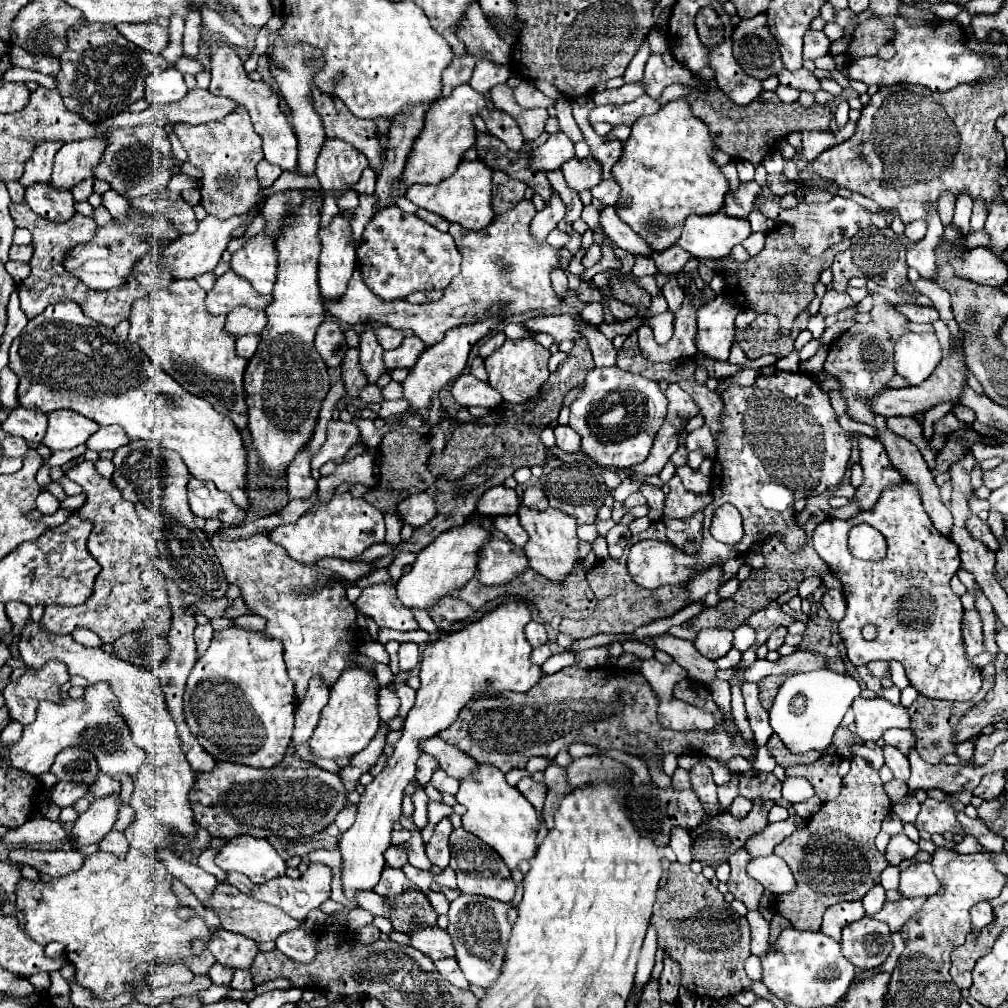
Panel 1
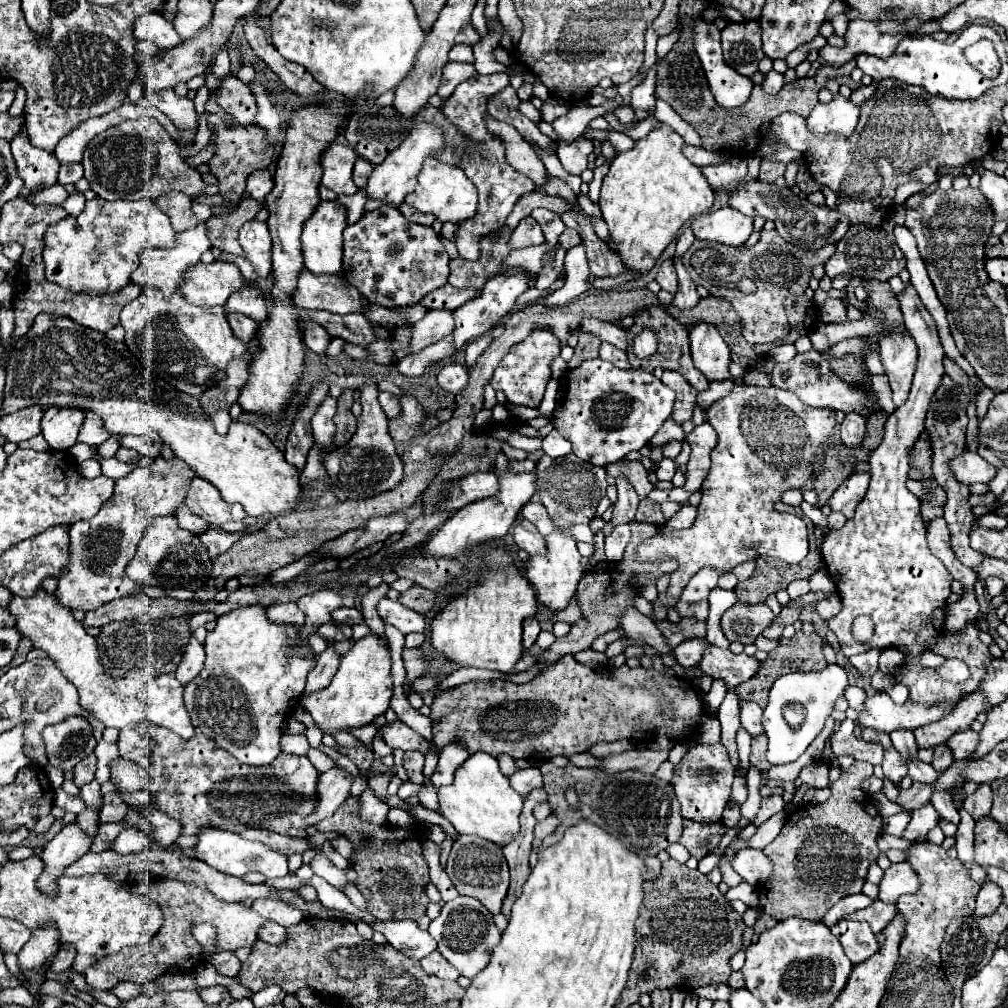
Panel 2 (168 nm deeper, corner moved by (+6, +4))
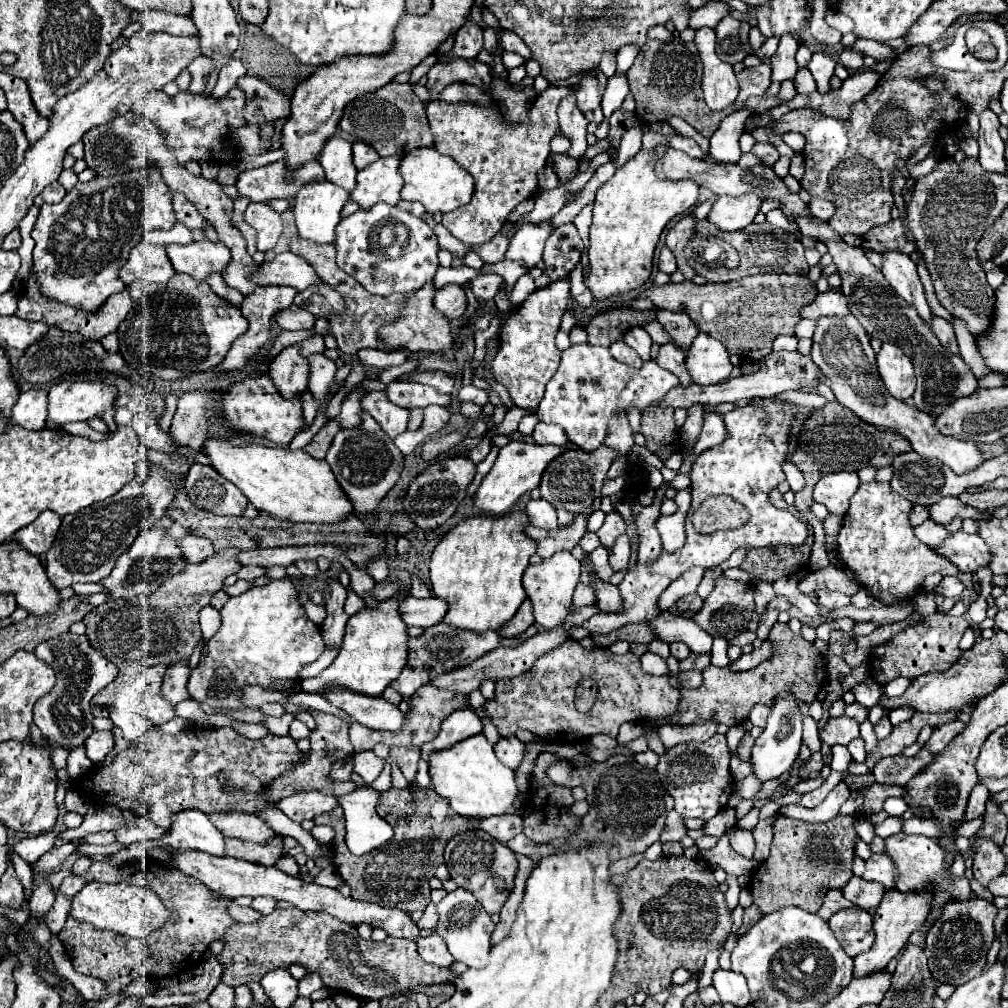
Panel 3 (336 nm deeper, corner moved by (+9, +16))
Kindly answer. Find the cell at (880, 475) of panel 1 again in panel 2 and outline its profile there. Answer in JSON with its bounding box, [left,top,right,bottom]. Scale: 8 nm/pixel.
[828,472,870,518]

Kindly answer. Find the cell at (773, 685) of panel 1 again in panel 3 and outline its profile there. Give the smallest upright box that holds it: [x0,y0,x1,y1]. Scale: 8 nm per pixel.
[657,624,825,726]

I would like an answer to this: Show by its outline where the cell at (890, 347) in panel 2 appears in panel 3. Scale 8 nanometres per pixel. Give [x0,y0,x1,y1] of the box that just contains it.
[877,342,915,400]

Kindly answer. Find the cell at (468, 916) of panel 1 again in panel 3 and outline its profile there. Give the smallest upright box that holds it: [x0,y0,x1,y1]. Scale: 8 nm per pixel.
[435,888,495,968]

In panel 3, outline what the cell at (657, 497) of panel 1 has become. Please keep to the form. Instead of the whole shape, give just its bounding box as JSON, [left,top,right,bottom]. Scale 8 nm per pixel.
[605,416,633,458]

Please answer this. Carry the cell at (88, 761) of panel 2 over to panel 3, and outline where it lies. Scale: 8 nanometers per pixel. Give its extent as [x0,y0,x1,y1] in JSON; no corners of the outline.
[85,732,113,762]

